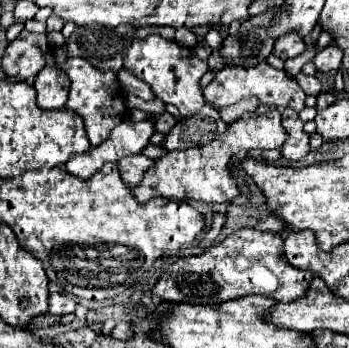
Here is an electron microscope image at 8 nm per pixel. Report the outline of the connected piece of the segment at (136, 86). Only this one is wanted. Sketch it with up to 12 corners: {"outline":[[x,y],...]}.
{"outline":[[121,68],[117,76],[127,94],[153,100],[145,82]]}

